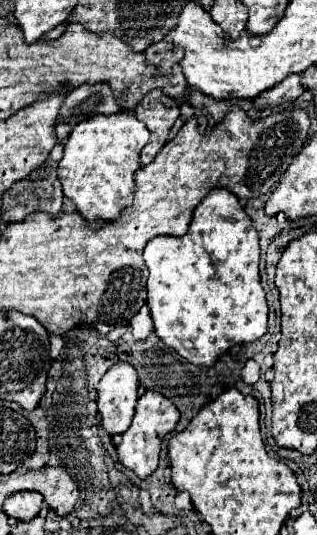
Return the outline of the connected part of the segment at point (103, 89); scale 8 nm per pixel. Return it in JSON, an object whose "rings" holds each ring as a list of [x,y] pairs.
{"rings":[[[105,82],[81,84],[67,94],[65,104],[57,116],[57,138],[67,140],[75,124],[97,114],[117,114],[121,110],[121,96],[115,98],[113,88]]]}

